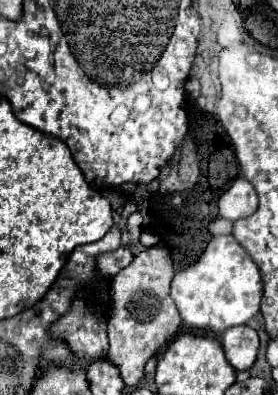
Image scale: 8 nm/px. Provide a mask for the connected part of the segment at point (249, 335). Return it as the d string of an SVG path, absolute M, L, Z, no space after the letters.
M242 324L242 326L230 326L222 332L222 348L226 352L226 360L236 370L248 370L258 352L258 334L254 328Z

